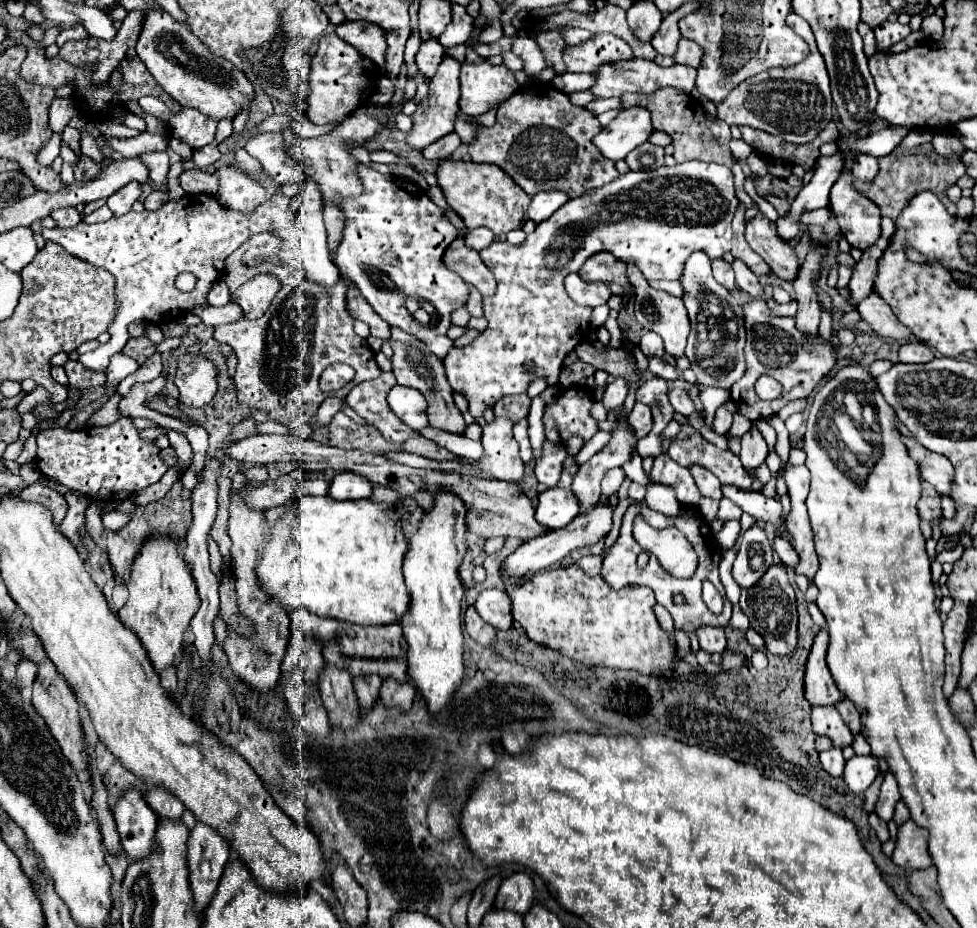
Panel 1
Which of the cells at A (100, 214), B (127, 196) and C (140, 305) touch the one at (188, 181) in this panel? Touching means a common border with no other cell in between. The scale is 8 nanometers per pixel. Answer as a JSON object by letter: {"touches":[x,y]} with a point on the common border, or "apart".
{"A":"apart","B":"apart","C":{"touches":[202,193]}}

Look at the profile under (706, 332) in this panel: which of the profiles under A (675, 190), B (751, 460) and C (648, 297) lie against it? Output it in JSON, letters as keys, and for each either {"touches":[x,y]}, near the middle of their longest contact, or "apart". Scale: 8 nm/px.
{"A":{"touches":[689,255]},"B":"apart","C":{"touches":[689,323]}}

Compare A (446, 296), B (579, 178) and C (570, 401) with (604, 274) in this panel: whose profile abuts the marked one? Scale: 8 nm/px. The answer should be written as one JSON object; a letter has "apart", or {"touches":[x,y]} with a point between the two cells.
{"A":"apart","B":"apart","C":"apart"}

